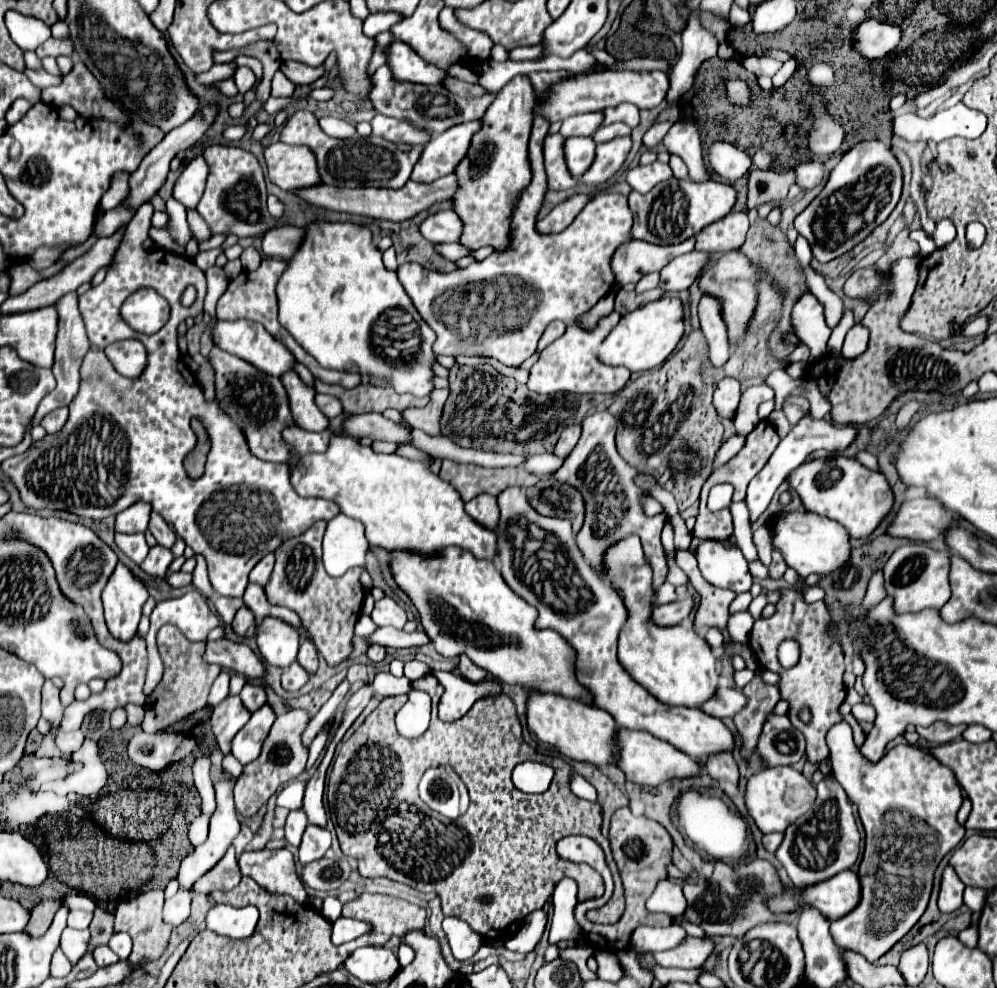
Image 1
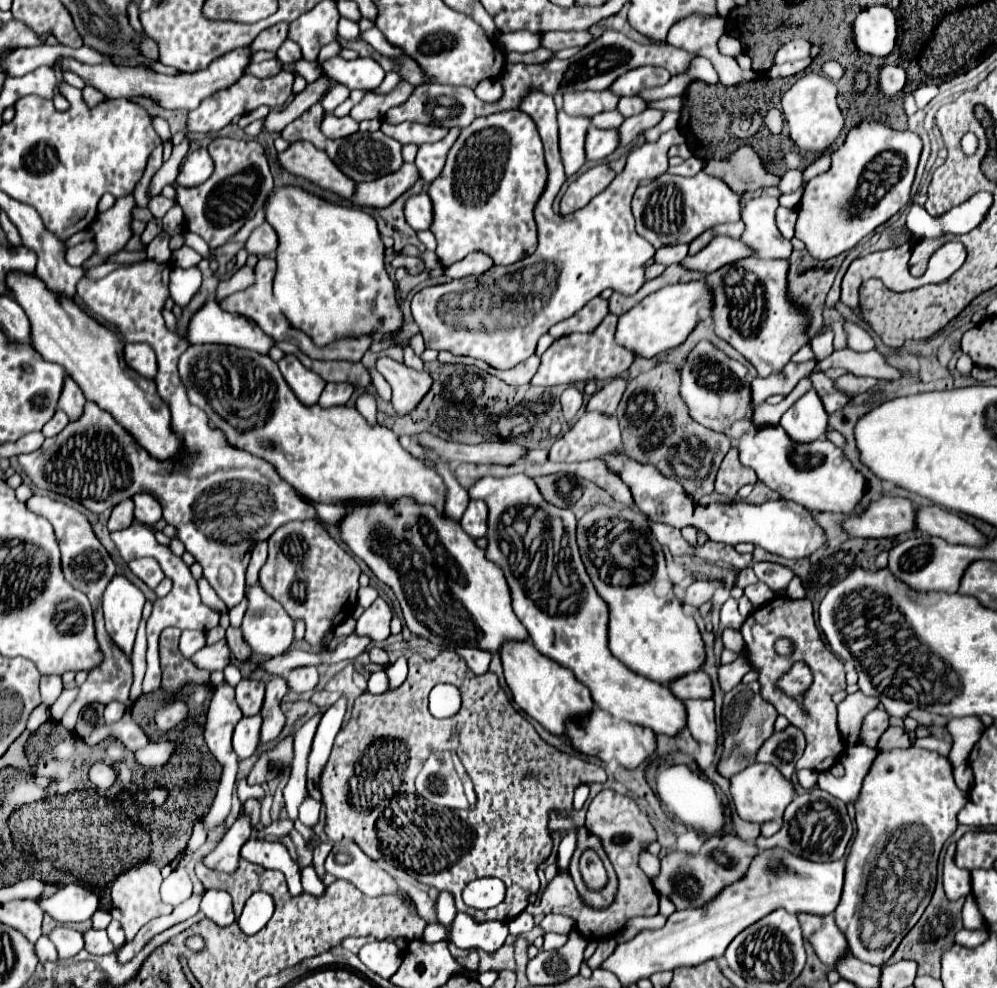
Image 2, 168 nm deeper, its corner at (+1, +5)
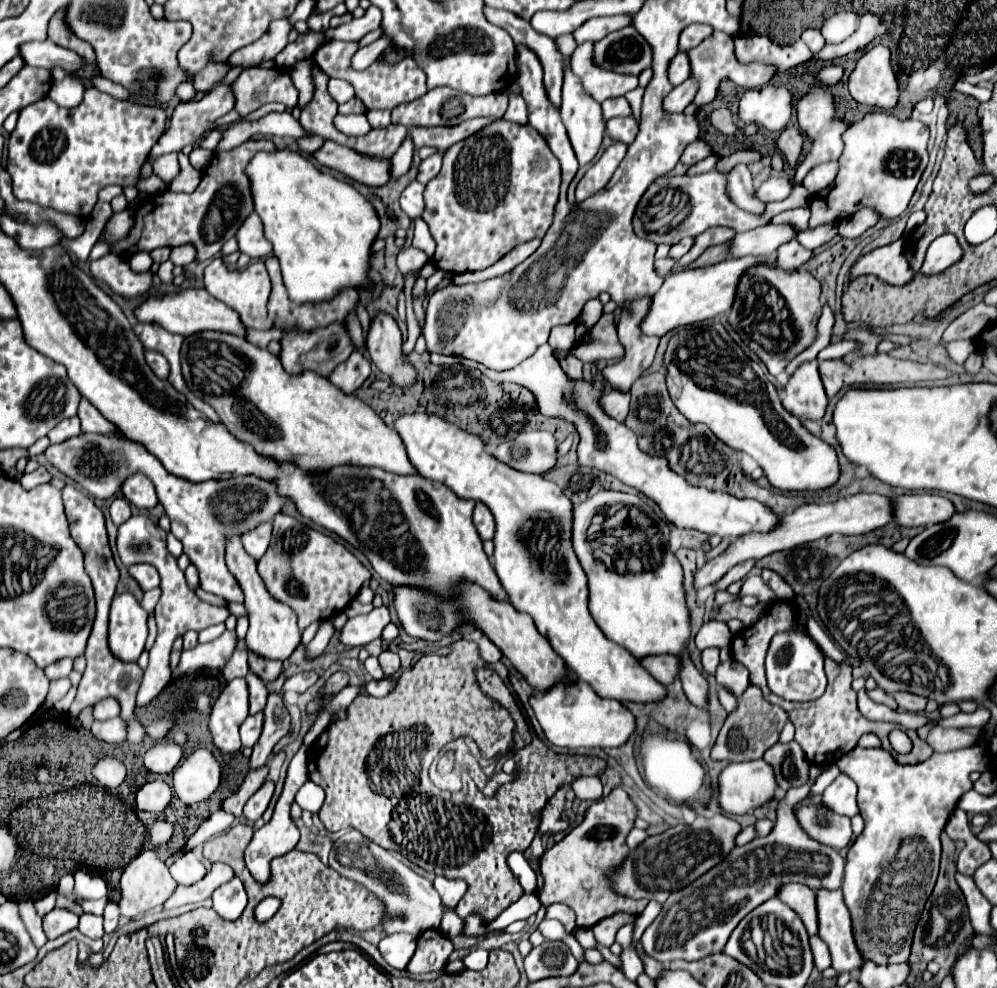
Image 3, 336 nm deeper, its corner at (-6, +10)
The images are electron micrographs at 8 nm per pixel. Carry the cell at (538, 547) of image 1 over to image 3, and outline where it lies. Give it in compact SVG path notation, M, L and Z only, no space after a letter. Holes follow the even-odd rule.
M412 412L402 414L394 420L392 428L400 434L408 458L416 472L424 478L444 482L458 498L472 498L482 504L486 504L496 520L496 536L494 536L494 570L500 578L502 588L506 590L510 604L532 616L538 632L548 638L554 652L570 666L570 670L584 682L588 682L596 694L616 698L618 702L654 702L664 698L666 690L660 682L652 680L644 668L640 668L640 662L622 646L608 640L596 622L592 620L588 612L588 586L584 570L580 568L580 562L576 560L576 554L572 552L570 542L570 530L572 530L572 502L560 492L560 488L546 480L540 474L524 474L518 470L512 470L504 462L496 460L488 450L480 436L470 434L466 430L460 430L446 420L424 414L424 412ZM530 514L536 516L536 524L542 524L542 530L548 532L548 538L536 538L532 536L536 530L530 530Z

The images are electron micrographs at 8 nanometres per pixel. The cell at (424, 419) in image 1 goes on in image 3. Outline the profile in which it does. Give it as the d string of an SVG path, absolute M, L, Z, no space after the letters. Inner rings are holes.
M378 312L368 330L366 350L372 362L390 376L390 380L402 388L412 386L416 380L416 370L408 362L408 356L402 356L402 334L396 320L388 312Z

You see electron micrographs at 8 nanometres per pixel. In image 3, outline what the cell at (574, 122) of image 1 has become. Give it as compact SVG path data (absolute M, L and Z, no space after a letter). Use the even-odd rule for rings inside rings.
M594 42L580 44L572 54L572 72L582 80L586 92L596 100L604 102L608 98L624 96L638 86L638 78L632 74L618 74L612 70L602 70L594 62Z

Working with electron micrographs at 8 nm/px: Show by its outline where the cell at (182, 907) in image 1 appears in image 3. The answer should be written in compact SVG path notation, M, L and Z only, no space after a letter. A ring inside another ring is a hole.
M186 852L174 860L170 874L178 884L194 884L206 876L206 866L192 852Z

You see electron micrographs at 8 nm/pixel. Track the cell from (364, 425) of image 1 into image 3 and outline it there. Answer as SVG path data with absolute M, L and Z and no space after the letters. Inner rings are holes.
M522 432L514 440L502 442L498 448L494 448L492 454L514 470L530 472L530 474L546 474L556 466L556 460L558 460L556 448L558 448L558 442L550 432Z

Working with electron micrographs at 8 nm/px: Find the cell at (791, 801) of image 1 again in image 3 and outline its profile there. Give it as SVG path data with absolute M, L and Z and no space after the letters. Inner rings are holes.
M764 760L730 762L718 776L718 806L730 814L746 814L772 800L774 772Z

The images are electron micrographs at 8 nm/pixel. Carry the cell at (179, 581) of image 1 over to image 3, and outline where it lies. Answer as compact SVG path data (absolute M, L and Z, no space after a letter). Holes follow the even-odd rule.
M160 588L156 590L150 590L150 592L144 592L144 598L140 600L140 606L146 610L146 612L154 612L154 606L160 598Z

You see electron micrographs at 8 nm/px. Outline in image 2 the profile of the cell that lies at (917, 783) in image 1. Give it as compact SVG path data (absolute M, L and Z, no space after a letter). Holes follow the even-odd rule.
M915 745L909 749L881 751L877 755L855 803L857 837L853 841L851 853L847 855L845 887L835 917L837 927L847 937L851 953L857 959L871 965L883 965L893 955L901 939L919 921L935 889L937 857L945 841L957 831L957 813L965 803L967 795L957 789L947 757L929 749L919 749Z

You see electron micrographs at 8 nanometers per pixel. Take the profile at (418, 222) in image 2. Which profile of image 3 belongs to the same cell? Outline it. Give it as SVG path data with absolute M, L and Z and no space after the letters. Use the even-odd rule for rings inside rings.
M410 182L408 186L406 186L406 190L402 192L402 196L400 196L400 206L402 206L402 210L410 216L410 218L418 218L420 216L420 212L424 210L424 198L422 198L422 194L424 194L424 184L420 184L420 182Z

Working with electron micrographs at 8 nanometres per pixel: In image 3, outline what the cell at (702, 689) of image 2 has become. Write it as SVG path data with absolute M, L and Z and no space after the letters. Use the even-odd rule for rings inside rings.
M656 654L656 656L644 656L640 658L640 664L646 668L646 672L656 678L660 684L670 684L678 674L678 656L670 654Z

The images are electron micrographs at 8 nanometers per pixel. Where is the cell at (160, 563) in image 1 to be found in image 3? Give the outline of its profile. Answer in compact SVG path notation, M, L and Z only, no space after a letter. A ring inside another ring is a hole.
M134 564L128 568L128 574L138 582L144 592L158 588L160 584L160 576L156 576L156 568L152 568L150 564Z

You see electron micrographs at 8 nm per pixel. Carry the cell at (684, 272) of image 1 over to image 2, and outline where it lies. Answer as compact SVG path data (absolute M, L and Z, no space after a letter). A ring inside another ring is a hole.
M715 237L705 249L701 249L695 255L687 255L679 265L683 269L691 269L691 271L713 273L719 267L729 265L747 255L751 255L751 249L747 245L743 245L739 239Z

